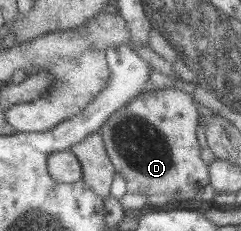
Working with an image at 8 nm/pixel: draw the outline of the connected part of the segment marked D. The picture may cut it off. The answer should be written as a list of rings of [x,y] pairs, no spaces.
[[[162,89],[159,92],[146,92],[128,100],[122,108],[108,116],[97,129],[104,149],[114,172],[125,182],[125,193],[142,195],[169,195],[178,200],[192,199],[209,182],[206,163],[200,159],[200,150],[194,129],[198,125],[196,103],[183,90]]]

